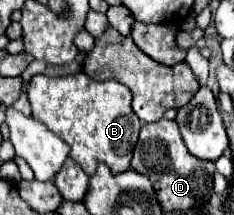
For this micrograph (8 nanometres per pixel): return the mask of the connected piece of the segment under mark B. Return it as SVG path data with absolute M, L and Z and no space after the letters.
M83 72L69 76L37 74L27 86L27 96L33 118L45 122L49 130L65 138L71 146L69 158L73 158L89 176L97 168L97 162L105 162L113 174L129 170L141 122L131 108L131 92L121 86L121 82L97 82Z

